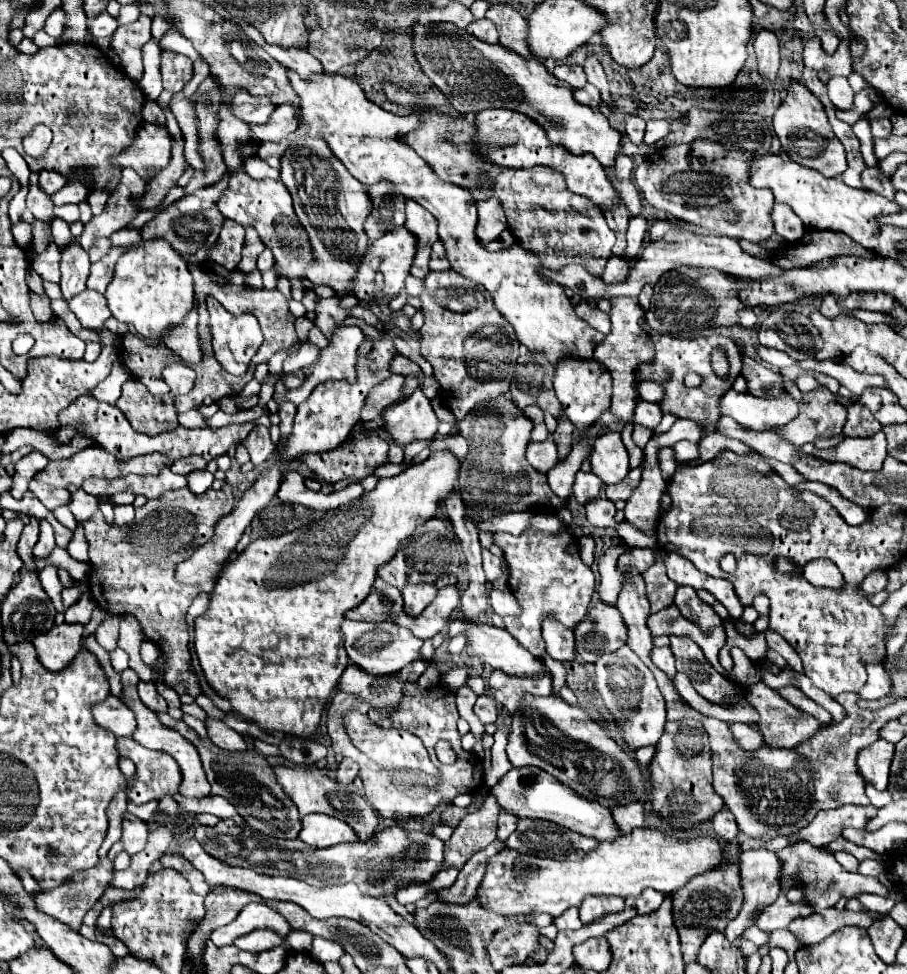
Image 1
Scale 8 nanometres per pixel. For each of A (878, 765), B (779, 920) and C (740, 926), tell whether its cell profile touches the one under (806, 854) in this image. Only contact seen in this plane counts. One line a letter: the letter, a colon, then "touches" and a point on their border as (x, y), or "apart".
A: apart
B: touches (807, 904)
C: touches (781, 864)

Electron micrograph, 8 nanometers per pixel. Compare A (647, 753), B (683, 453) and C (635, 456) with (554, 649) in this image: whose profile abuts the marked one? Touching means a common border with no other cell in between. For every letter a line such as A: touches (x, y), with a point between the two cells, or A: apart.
A: apart
B: apart
C: apart

